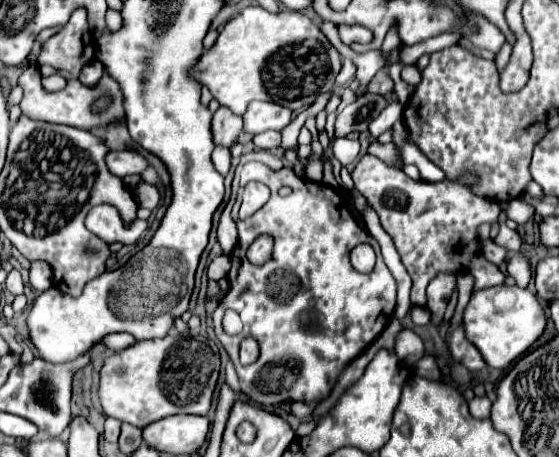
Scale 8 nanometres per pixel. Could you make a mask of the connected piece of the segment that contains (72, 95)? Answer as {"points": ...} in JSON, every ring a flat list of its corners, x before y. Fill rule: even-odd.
{"points":[[29,65,23,75,19,77,19,87,23,89,23,99,21,99,21,111,23,115,27,115,29,119,35,121,47,121,47,123,63,123,63,125,71,125,71,127,79,127,79,129,93,129,97,125,105,125,111,123,115,119,119,119,123,115,123,97,119,87,111,81,111,77,107,71,104,71,101,83,97,83,97,87,85,87,79,81,69,81,67,87,63,91,57,93,49,93,47,89,43,89,41,79,39,79,39,69,37,65],[103,91,107,91,107,95,111,95,111,107,107,107,107,111,103,111,103,115,95,115,95,111,91,111,91,103,95,103,95,99,99,99,99,95,103,95]]}

